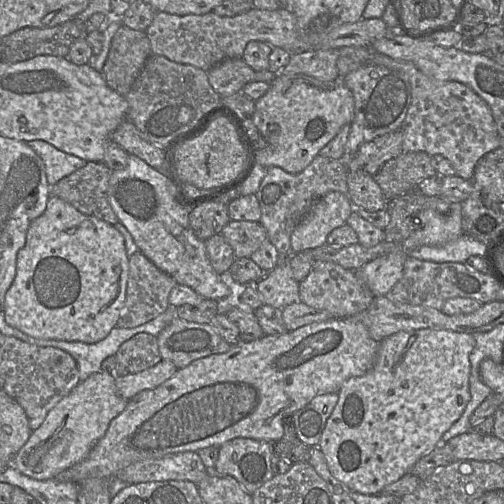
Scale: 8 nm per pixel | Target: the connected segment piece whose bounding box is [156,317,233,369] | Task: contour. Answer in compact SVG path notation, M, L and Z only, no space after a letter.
M177 317L156 337L162 359L172 361L178 369L233 347L211 324L187 322Z

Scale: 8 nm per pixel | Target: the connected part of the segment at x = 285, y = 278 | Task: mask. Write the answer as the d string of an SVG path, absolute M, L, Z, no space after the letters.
M290 256L281 257L277 266L255 284L263 304L283 309L300 301L299 282L293 277L289 259Z

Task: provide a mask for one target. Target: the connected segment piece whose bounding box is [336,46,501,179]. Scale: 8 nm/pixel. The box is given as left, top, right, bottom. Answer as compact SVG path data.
M370 46L340 48L336 65L339 79L369 65L383 66L406 76L411 86L411 103L401 126L403 153L425 152L429 155L442 155L451 162L456 176L471 179L480 158L501 146L488 104L465 84L457 81L436 81L423 74L413 63L393 59L374 51Z

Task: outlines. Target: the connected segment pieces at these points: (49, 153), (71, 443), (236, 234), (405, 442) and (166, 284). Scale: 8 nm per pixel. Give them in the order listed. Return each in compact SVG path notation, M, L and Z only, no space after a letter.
M32 140L28 141L27 144L43 160L47 182L51 188L61 179L87 164L85 160L63 152L44 140Z
M99 371L93 373L84 381L79 382L73 390L60 400L47 414L39 428L32 431L28 441L18 451L12 460L12 466L22 474L35 480L53 479L66 469L81 462L94 445L103 437L110 422L126 407L124 399L115 383L115 374Z
M230 220L219 234L232 247L236 259L250 258L268 240L260 222Z
M431 328L400 331L380 341L373 367L365 375L353 376L343 383L338 392L339 400L323 430L319 446L326 457L331 474L354 491L368 495L378 494L386 485L408 473L421 457L433 451L441 443L443 434L462 416L471 399L470 354L474 347L475 338L470 333Z
M140 251L130 256L126 300L116 327L124 329L135 328L165 313L170 306L170 292L176 285L177 282L171 276L158 269Z

